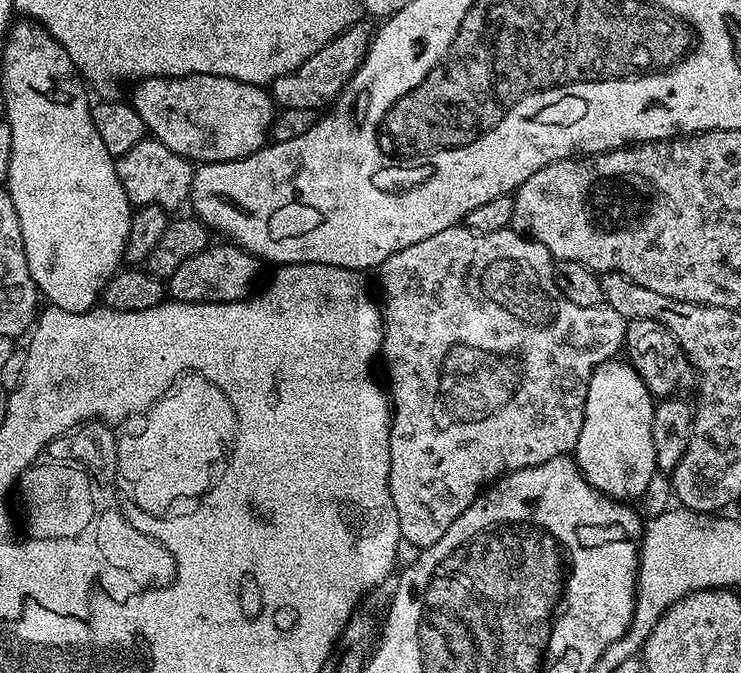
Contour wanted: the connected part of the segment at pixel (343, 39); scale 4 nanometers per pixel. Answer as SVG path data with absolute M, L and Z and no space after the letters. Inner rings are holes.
M357 22L340 36L334 37L318 54L310 54L298 70L290 74L282 74L277 80L273 80L270 85L270 95L280 108L293 108L294 110L306 110L314 108L323 109L331 105L336 97L343 92L348 80L362 66L362 62L368 53L368 45L372 42L374 35L373 25ZM324 104L324 105L323 105Z

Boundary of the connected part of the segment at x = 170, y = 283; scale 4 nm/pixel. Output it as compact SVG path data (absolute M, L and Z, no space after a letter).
M213 243L198 254L194 254L194 258L188 258L186 262L182 262L182 266L178 266L178 270L174 270L174 274L167 277L166 292L171 299L181 300L187 304L194 302L234 302L235 300L246 300L257 291L258 285L261 283L260 267L262 267L262 261L260 257L255 256L253 252L247 252L239 244L220 243L224 244Z

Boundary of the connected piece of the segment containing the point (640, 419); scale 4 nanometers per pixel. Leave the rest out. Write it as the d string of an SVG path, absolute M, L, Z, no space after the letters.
M613 358L594 370L586 394L582 434L574 449L576 465L592 488L612 500L636 502L651 486L652 475L658 472L652 437L655 409L651 390L627 359Z

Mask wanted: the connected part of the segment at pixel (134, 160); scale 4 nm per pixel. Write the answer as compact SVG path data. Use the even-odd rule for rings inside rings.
M145 138L134 146L134 150L126 150L116 160L118 178L133 206L153 204L169 210L175 210L189 203L192 194L193 161L182 158L170 150L170 146L162 146L155 138Z

